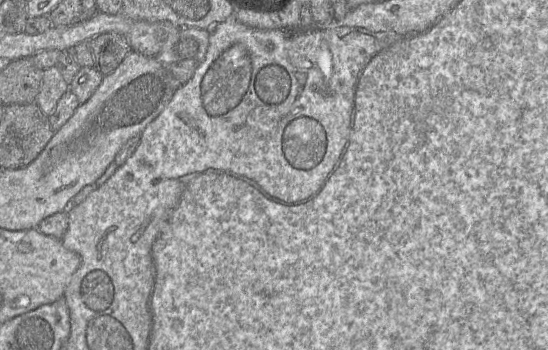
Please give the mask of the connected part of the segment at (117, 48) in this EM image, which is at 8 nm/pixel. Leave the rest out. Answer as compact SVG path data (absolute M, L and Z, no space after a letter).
M104 33L89 40L95 67L106 76L120 65L132 51L126 37L118 33Z

